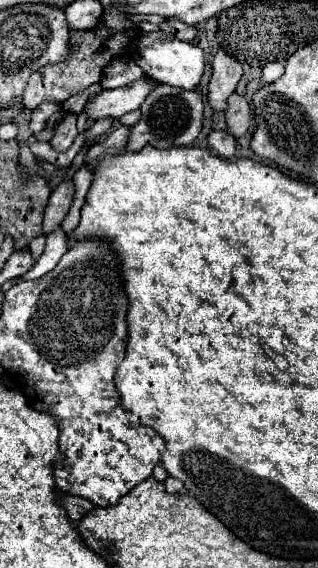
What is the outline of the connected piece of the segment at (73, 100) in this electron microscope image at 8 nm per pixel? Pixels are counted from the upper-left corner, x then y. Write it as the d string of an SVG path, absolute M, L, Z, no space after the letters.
M96 83L88 87L82 92L79 92L73 96L71 96L67 101L65 101L62 105L62 110L64 113L73 112L79 114L83 107L85 106L89 96L92 93L98 93L102 90L102 86L100 83Z

